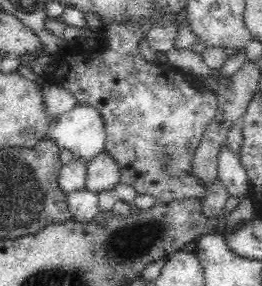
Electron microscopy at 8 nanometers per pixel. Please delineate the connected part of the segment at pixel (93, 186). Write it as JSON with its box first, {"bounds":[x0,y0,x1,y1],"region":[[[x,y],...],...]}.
{"bounds":[85,151,121,194],"region":[[[103,151],[86,163],[85,188],[96,194],[114,189],[121,182],[120,166],[108,152]]]}

